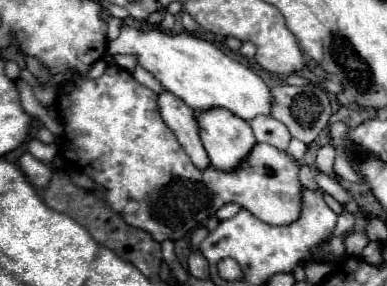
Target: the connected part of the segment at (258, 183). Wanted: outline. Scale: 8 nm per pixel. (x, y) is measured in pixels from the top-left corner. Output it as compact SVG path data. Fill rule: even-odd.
M105 69L105 75L99 79L73 79L59 87L57 93L57 111L61 115L61 123L65 127L65 135L61 141L61 151L67 159L75 161L83 173L87 173L93 181L101 183L107 193L99 193L121 217L139 229L149 231L157 241L177 241L195 227L203 225L207 217L215 215L215 211L225 203L239 203L247 211L251 211L257 219L269 225L291 225L301 215L301 199L303 185L299 181L299 163L287 153L273 149L271 145L257 143L251 153L245 157L241 167L235 173L217 171L213 165L205 171L197 169L189 155L179 145L177 137L163 123L157 93L143 87L129 75L125 69ZM129 203L147 205L145 209L125 209Z

